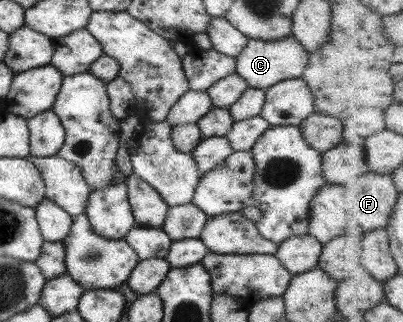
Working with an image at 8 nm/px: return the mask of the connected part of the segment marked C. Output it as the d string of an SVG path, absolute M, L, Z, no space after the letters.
M290 35L279 41L259 41L247 39L246 46L235 58L235 73L247 87L266 90L268 87L286 79L301 78L306 67L308 54Z

